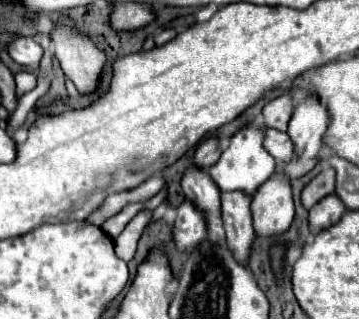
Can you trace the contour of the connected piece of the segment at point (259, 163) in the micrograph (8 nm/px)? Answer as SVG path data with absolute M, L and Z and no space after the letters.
M247 123L229 139L229 147L221 153L219 161L209 169L209 175L213 175L213 181L219 185L221 191L241 189L247 193L255 193L257 187L275 173L275 159L265 151L263 139L265 127L255 123Z

